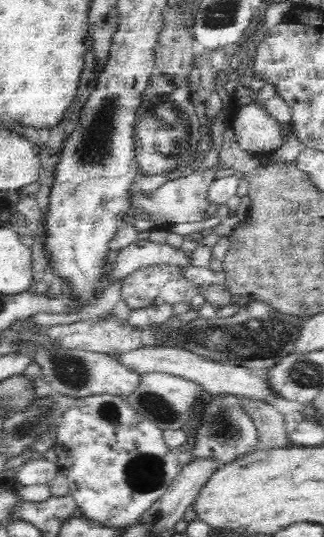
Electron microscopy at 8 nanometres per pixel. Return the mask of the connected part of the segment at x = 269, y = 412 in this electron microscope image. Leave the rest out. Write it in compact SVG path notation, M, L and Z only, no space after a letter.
M244 395L238 396L238 404L256 427L259 447L268 451L293 445L293 441L287 436L283 415L273 405Z

